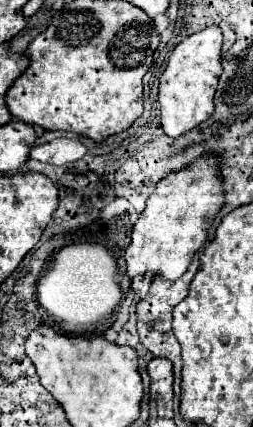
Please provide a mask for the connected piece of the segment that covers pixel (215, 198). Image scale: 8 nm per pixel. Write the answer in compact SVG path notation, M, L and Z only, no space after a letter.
M203 157L177 173L169 173L155 185L147 207L133 225L131 243L125 249L129 279L161 277L175 281L187 271L193 255L207 243L207 231L223 205L221 177L217 173L219 161Z

